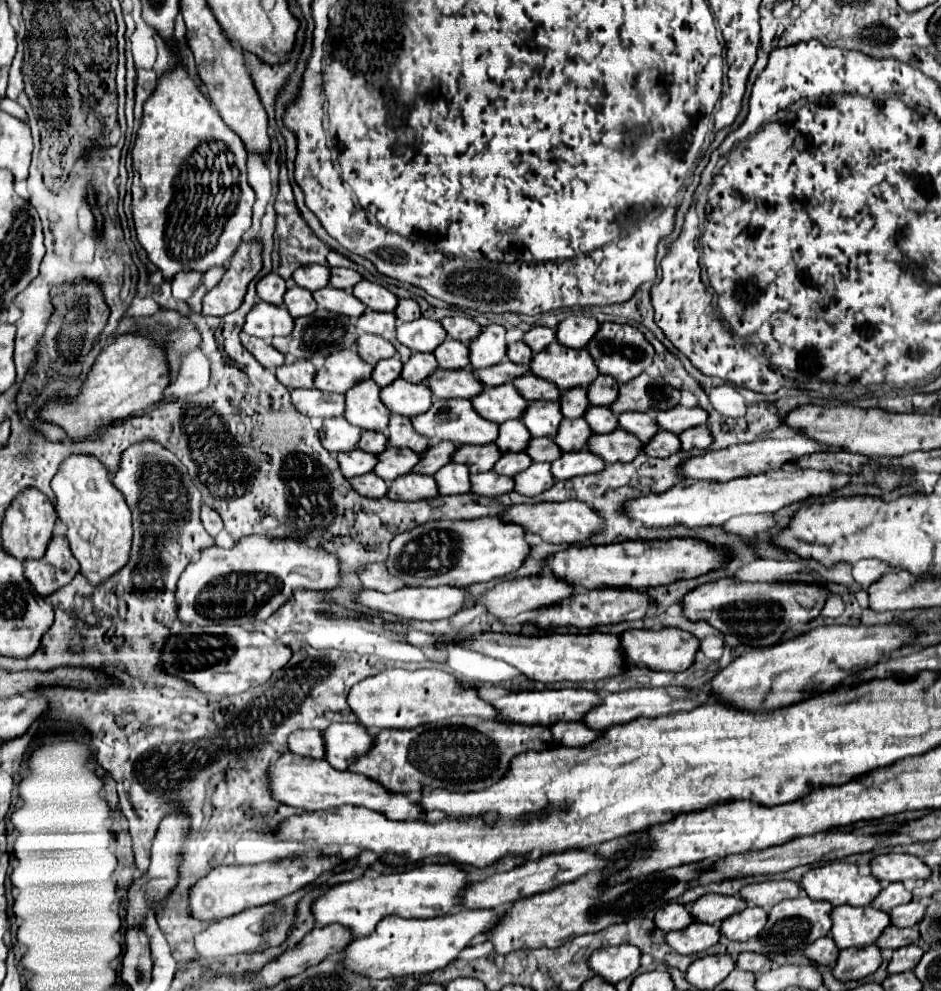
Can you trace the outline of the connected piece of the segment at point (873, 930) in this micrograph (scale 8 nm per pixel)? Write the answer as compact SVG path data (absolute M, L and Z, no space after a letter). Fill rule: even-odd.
M836 906L832 914L832 938L838 948L870 946L876 944L886 926L890 926L890 914L872 906Z

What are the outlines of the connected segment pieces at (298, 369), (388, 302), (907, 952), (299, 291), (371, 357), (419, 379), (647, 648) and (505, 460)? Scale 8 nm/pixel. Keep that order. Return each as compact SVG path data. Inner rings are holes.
M298 360L294 364L284 364L276 370L276 378L290 390L294 388L312 388L316 368L310 360Z
M362 280L354 286L354 296L362 300L368 308L380 310L380 312L394 312L398 306L398 296L394 296L388 288Z
M916 944L894 950L894 956L888 964L888 974L900 974L900 972L912 970L918 964L918 960L922 958L922 954L924 954L924 950Z
M290 288L284 296L284 306L288 308L288 312L294 316L294 318L300 318L300 316L308 316L316 310L316 302L314 302L314 296L310 290L306 288Z
M360 334L360 338L358 338L358 354L368 364L376 364L378 360L392 358L396 354L396 348L388 340L384 340L382 336Z
M412 354L410 360L402 368L402 378L412 382L412 384L422 384L428 380L430 372L438 368L438 362L434 354Z
M640 628L640 630L626 630L620 634L620 648L628 660L634 664L644 664L650 670L664 670L664 672L682 672L694 662L694 654L698 650L698 638L690 632L678 628Z
M508 452L508 454L502 456L502 460L498 460L494 470L498 474L504 474L504 476L516 476L516 474L524 472L530 464L532 464L532 460L526 452L516 452L516 454Z

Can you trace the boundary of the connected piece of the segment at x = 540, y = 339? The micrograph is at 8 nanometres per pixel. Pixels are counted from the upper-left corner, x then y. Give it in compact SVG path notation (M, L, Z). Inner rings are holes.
M536 326L530 332L526 332L522 340L526 340L526 344L530 344L530 348L534 352L542 352L544 348L548 348L556 340L556 330L546 328L546 326Z

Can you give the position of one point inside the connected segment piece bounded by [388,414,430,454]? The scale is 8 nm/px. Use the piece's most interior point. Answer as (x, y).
(400, 432)

